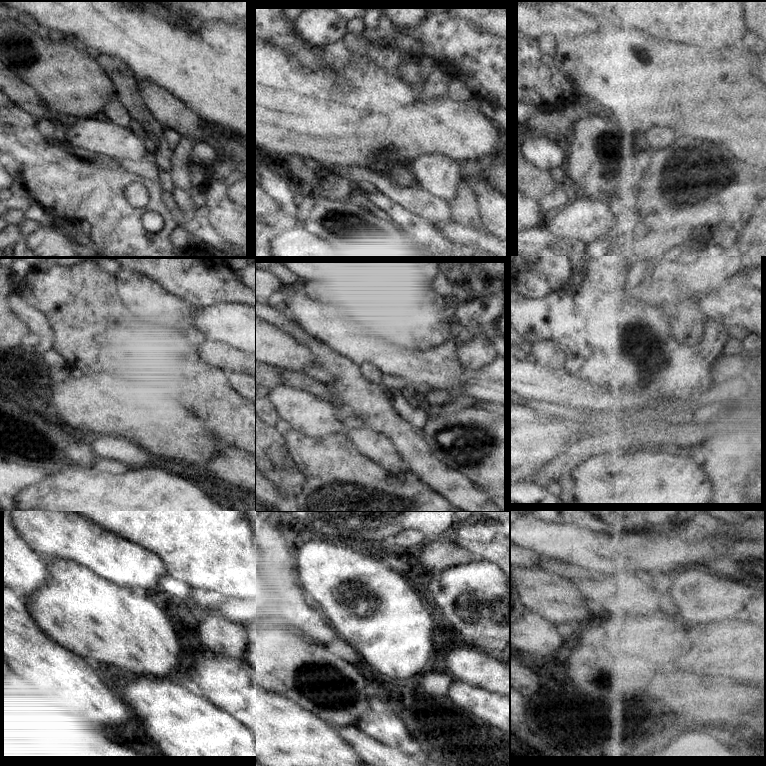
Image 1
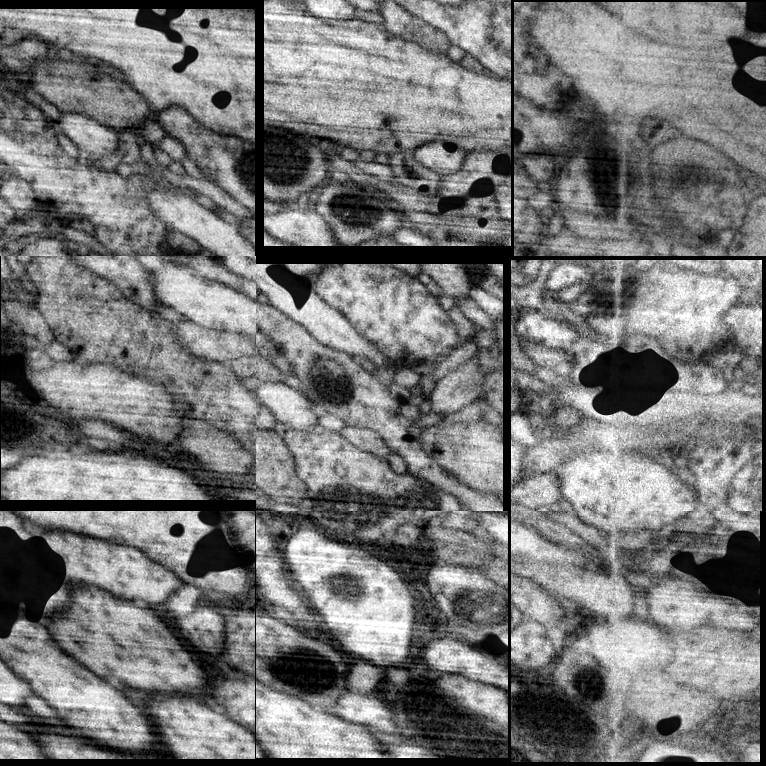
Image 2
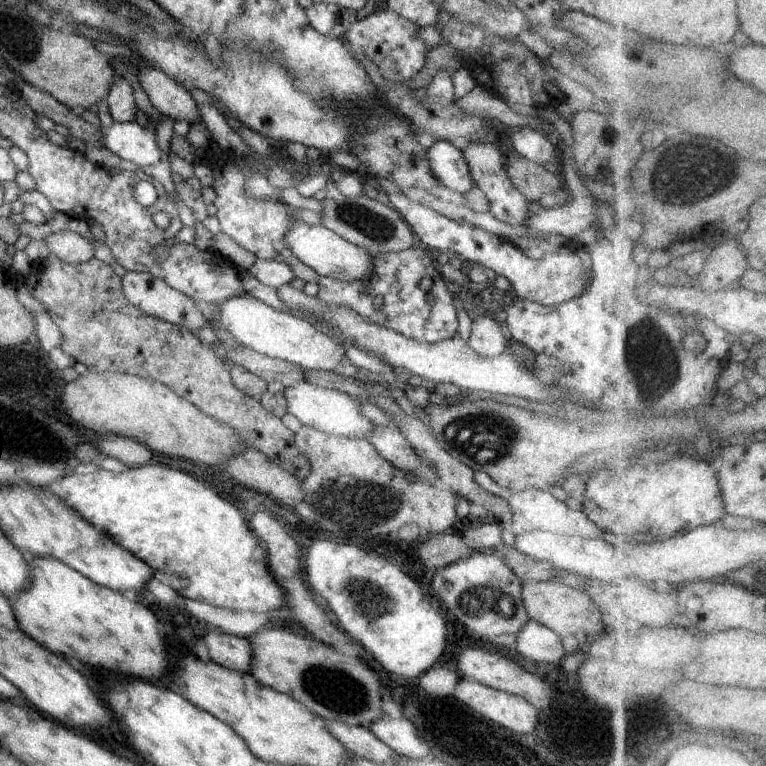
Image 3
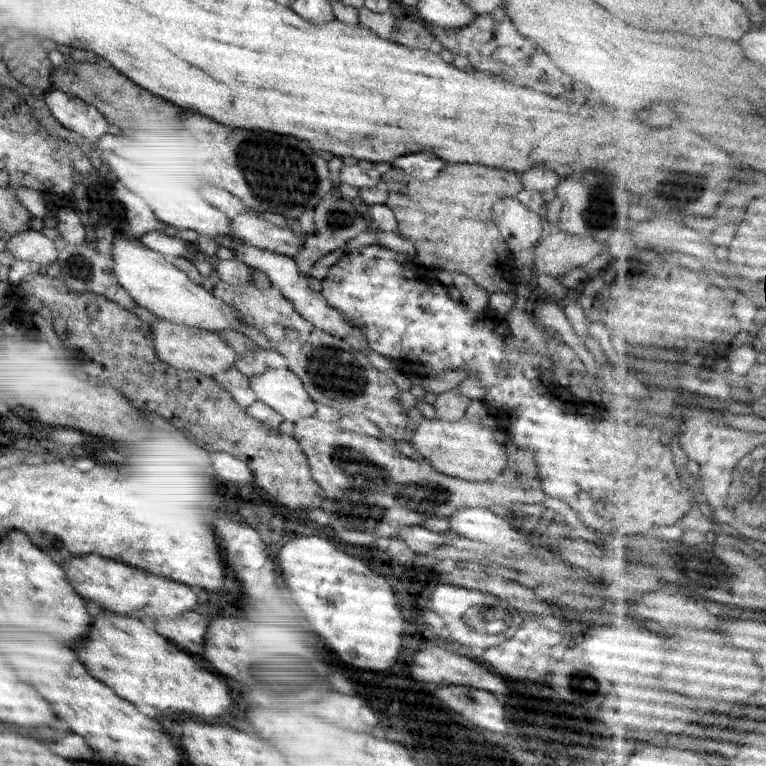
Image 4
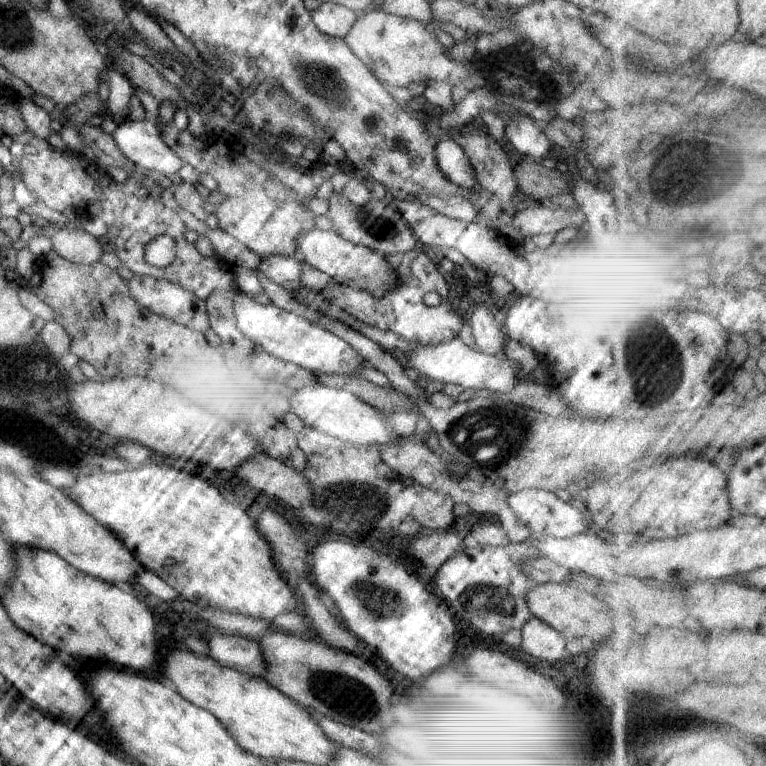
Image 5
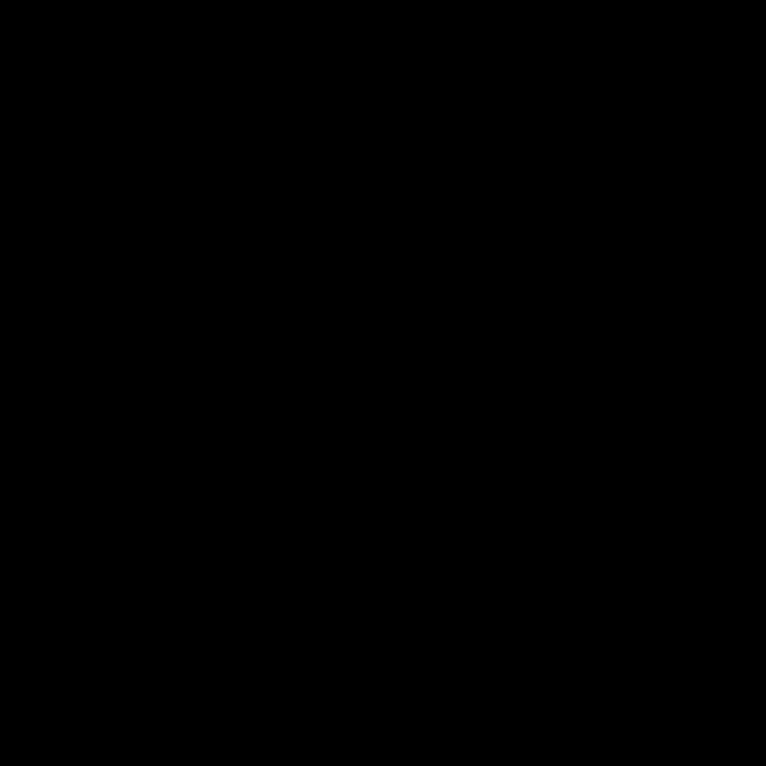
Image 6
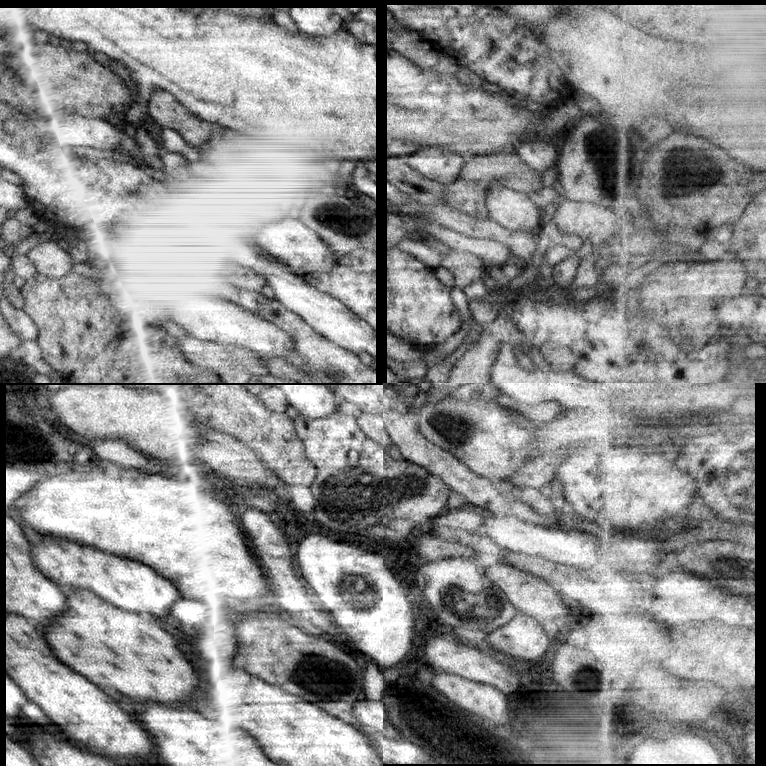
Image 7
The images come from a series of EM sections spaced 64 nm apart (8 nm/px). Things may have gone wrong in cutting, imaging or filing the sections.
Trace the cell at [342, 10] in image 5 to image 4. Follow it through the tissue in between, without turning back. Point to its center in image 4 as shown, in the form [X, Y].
[313, 6]

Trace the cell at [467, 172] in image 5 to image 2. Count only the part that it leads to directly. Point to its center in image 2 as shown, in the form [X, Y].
[446, 159]

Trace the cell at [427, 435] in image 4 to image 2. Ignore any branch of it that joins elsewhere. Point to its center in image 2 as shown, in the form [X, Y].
[476, 453]

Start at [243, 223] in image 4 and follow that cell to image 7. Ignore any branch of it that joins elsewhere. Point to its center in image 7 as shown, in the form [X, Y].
[301, 249]

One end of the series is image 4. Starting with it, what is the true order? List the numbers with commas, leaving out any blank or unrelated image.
4, 2, 7, 1, 3, 5

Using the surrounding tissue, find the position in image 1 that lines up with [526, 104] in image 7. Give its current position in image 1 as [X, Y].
[530, 108]

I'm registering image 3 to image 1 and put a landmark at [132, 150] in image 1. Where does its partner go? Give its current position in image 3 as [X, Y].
[142, 148]

